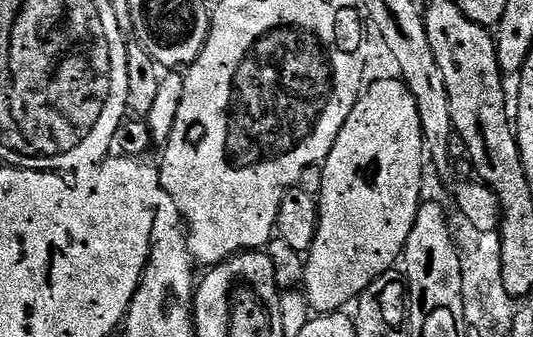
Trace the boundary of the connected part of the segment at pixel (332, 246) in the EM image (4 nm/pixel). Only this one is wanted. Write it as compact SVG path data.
M401 78L382 79L379 83L374 83L365 88L357 96L357 103L351 113L344 121L328 157L321 164L322 170L322 188L316 191L318 201L318 232L314 238L314 244L311 245L308 254L305 256L305 276L304 276L304 294L309 300L309 306L318 313L338 313L343 310L345 303L353 304L359 295L370 283L376 281L378 277L386 271L391 270L399 262L400 256L405 249L405 243L408 241L408 235L412 232L413 223L417 219L419 204L424 199L424 184L422 181L421 153L424 148L422 137L422 126L420 125L420 113L414 100L414 94L406 88L406 84Z

